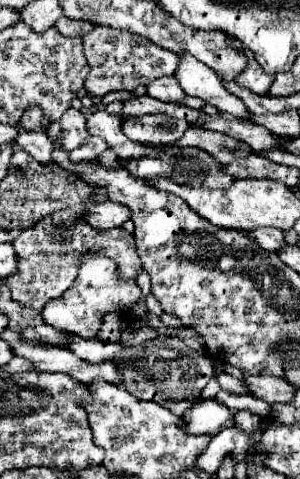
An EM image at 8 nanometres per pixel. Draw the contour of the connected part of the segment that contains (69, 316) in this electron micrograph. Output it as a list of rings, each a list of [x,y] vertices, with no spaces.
[[[90,256],[82,260],[74,286],[68,288],[66,294],[62,294],[58,300],[50,300],[42,312],[42,318],[46,324],[58,330],[66,330],[82,338],[94,338],[106,312],[112,310],[128,312],[138,300],[140,300],[140,288],[136,286],[136,282],[126,282],[118,278],[116,264],[110,258]]]

